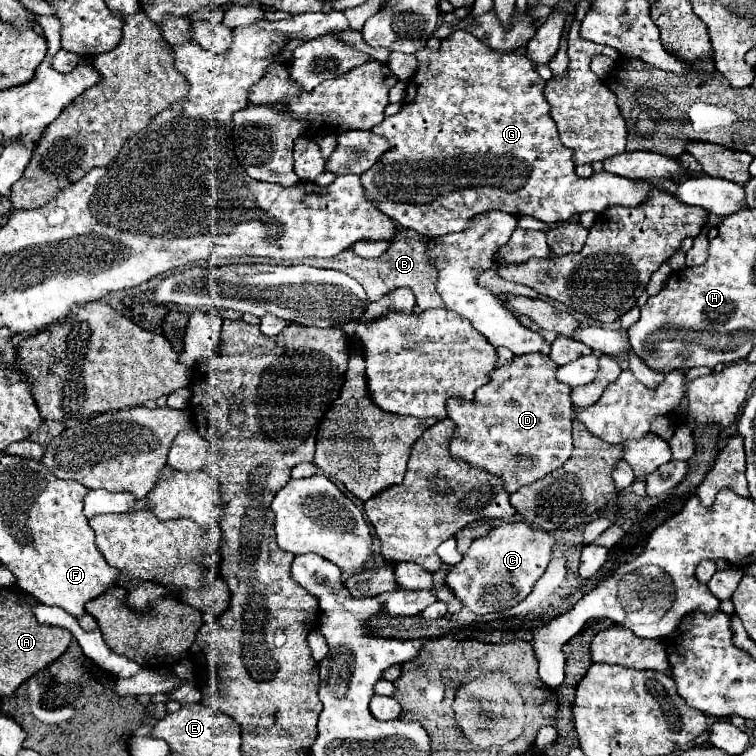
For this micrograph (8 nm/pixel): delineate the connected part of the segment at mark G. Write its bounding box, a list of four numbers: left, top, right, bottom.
[361,30,745,238]

